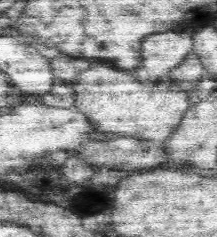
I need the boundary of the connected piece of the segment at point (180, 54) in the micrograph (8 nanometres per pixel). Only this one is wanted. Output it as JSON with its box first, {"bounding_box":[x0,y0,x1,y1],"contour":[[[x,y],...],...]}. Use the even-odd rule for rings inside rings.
{"bounding_box":[142,28,194,72],"contour":[[[177,28],[170,32],[146,37],[142,40],[144,68],[154,72],[168,72],[177,67],[193,52],[194,41],[191,29]]]}

